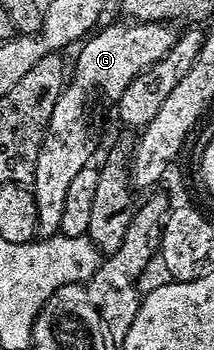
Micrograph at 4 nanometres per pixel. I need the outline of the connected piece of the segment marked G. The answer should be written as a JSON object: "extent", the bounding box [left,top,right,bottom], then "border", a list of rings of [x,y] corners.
{"extent":[31,22,179,239],"border":[[[130,22],[125,26],[129,27],[102,26],[80,44],[81,52],[77,55],[77,64],[74,67],[72,64],[71,78],[55,101],[43,145],[39,149],[39,161],[35,161],[35,177],[31,184],[37,214],[37,235],[42,239],[50,239],[60,232],[67,189],[79,169],[90,166],[92,160],[89,158],[93,155],[93,135],[89,132],[89,119],[85,116],[89,91],[105,91],[109,101],[116,101],[136,75],[158,63],[179,38],[178,32],[173,32],[174,28],[167,23]]]}

